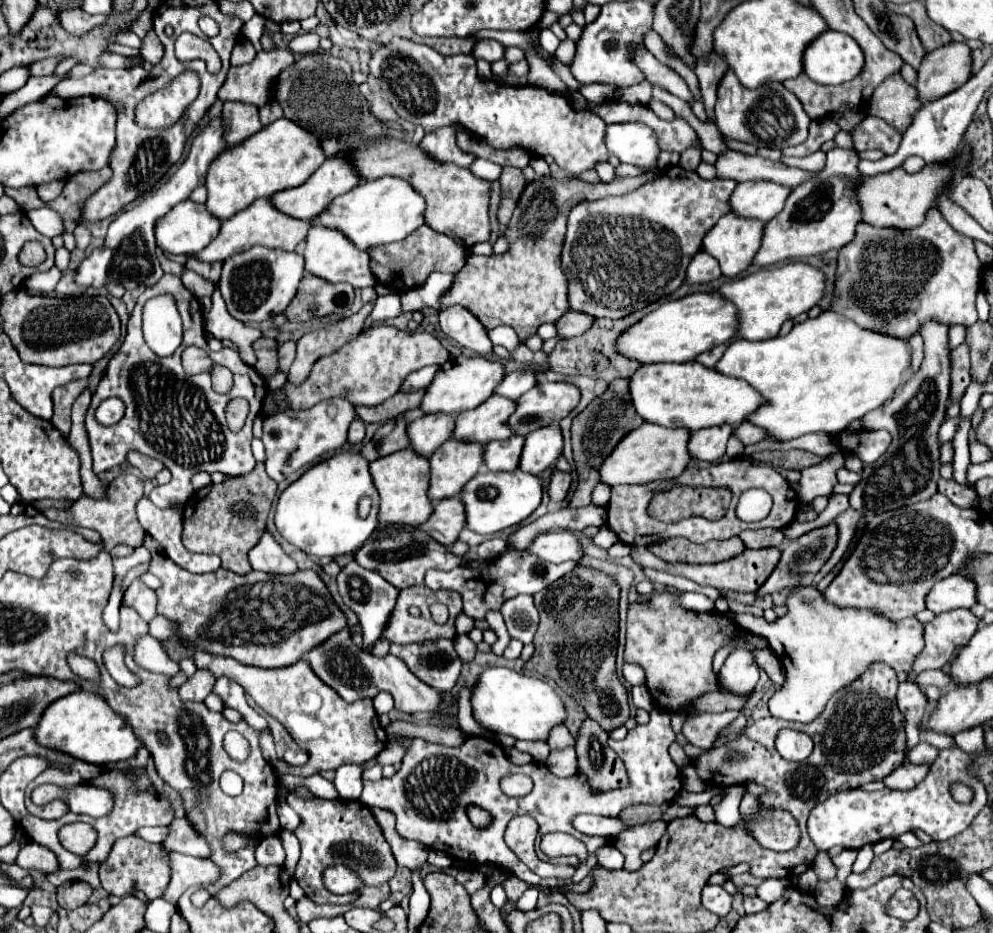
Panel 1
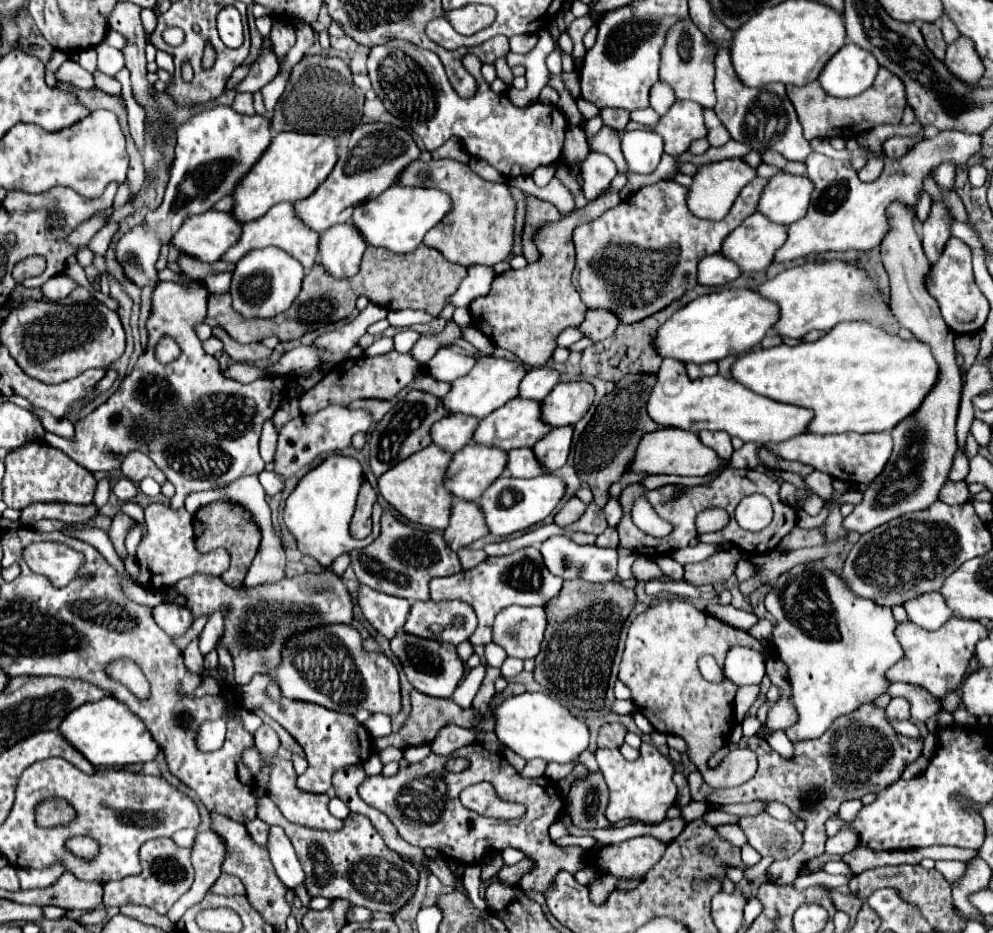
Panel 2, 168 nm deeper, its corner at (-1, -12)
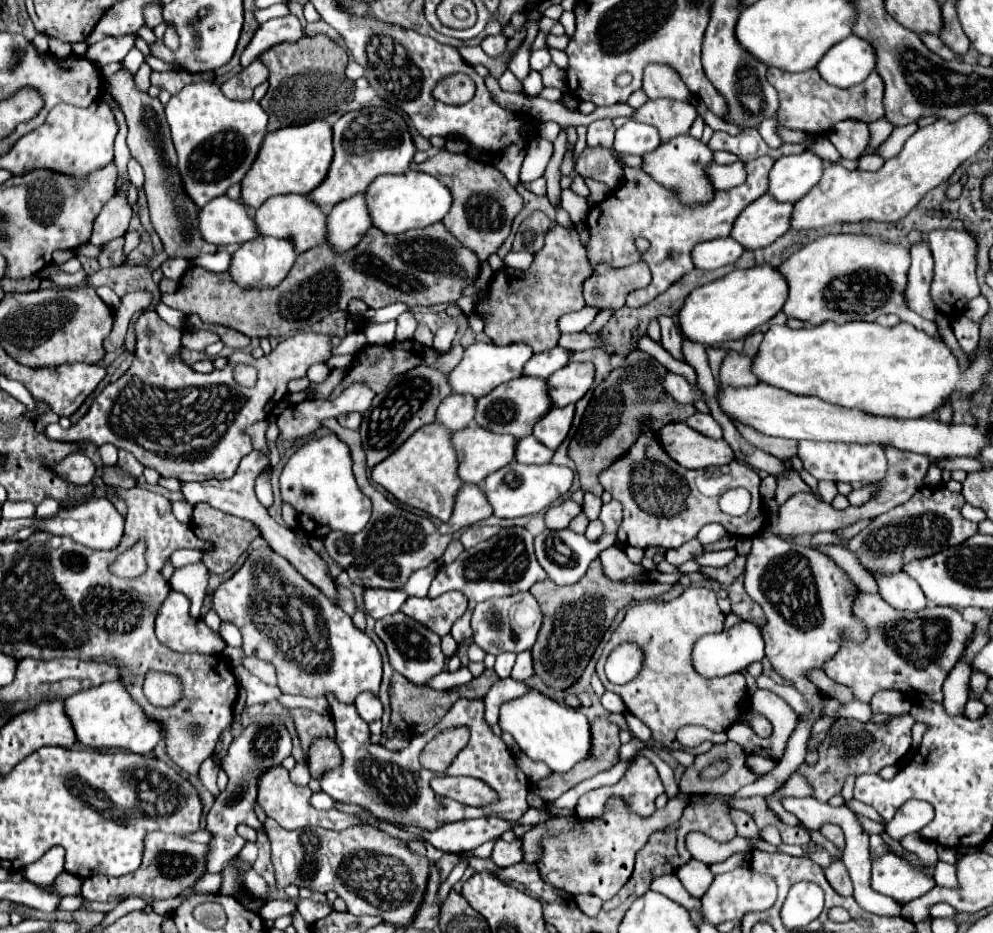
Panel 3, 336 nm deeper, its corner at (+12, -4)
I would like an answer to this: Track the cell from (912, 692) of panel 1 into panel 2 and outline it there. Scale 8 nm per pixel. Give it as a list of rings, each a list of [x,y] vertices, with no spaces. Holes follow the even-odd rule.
[[[893,698],[889,702],[889,706],[885,708],[889,720],[911,720],[911,712],[909,712],[909,702],[905,698]]]

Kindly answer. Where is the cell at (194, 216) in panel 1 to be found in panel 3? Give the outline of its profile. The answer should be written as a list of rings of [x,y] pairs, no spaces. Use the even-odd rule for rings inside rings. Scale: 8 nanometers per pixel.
[[[218,196],[200,210],[200,232],[206,242],[220,244],[244,244],[258,234],[254,224],[254,210],[242,200]]]

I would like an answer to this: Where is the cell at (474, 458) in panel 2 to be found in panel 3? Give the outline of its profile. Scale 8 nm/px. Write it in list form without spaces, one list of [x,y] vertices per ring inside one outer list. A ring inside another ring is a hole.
[[[476,424],[456,432],[454,446],[460,458],[460,478],[470,484],[482,484],[488,474],[514,460],[516,442],[512,434],[496,434]]]

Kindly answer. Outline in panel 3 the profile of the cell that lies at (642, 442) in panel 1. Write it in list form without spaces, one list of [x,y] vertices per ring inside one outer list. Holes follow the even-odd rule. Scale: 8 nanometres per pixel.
[[[686,422],[666,424],[658,432],[658,440],[662,448],[686,468],[706,468],[706,466],[722,466],[734,460],[734,452],[724,438],[714,440],[696,430],[692,430]]]

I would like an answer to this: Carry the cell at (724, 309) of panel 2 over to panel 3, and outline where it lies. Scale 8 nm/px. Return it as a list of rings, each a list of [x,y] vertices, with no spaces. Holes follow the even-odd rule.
[[[762,264],[748,270],[734,270],[724,278],[704,284],[686,298],[678,312],[678,328],[690,340],[712,346],[724,340],[736,340],[750,334],[756,326],[776,316],[788,298],[788,284],[774,266]]]

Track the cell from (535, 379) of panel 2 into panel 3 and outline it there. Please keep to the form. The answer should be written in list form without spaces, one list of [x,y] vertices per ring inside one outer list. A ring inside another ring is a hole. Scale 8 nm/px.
[[[554,346],[552,350],[534,354],[526,366],[524,366],[524,374],[526,376],[536,376],[536,378],[548,378],[550,374],[554,374],[556,370],[564,368],[568,364],[570,358],[570,350],[562,348],[562,346]]]

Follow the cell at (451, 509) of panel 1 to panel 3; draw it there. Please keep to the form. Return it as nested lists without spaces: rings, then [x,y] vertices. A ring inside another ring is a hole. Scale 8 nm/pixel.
[[[464,484],[460,488],[458,498],[456,498],[452,518],[440,526],[440,532],[442,534],[454,534],[456,530],[472,526],[484,518],[490,518],[492,514],[494,514],[492,506],[490,506],[484,490],[476,484]]]

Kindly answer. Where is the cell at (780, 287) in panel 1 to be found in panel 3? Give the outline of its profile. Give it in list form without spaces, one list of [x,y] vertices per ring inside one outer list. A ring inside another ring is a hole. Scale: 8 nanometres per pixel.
[[[826,234],[806,244],[802,250],[798,250],[786,262],[780,264],[778,272],[788,280],[790,288],[788,300],[782,310],[786,312],[786,316],[798,318],[810,326],[820,326],[828,320],[834,324],[846,324],[856,320],[874,322],[880,314],[896,314],[902,322],[908,322],[924,330],[926,334],[938,336],[936,324],[920,318],[918,314],[912,314],[912,310],[908,310],[906,302],[902,300],[908,268],[910,268],[910,250],[904,248],[902,244],[892,244],[882,236],[870,236],[870,234]]]

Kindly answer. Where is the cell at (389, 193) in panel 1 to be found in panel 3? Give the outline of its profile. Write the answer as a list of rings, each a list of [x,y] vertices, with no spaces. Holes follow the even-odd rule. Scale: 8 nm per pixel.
[[[408,170],[404,174],[380,176],[368,186],[368,208],[374,220],[374,226],[386,230],[388,234],[402,234],[404,230],[430,226],[432,222],[440,222],[452,204],[450,190],[434,176],[426,172]]]

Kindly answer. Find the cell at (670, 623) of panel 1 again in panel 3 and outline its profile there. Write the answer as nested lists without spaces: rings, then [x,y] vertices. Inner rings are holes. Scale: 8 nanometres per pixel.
[[[690,586],[682,592],[682,596],[678,596],[672,602],[640,602],[626,612],[624,620],[612,634],[610,642],[606,644],[596,664],[596,674],[602,680],[604,688],[618,694],[624,700],[628,712],[638,716],[650,728],[652,740],[672,750],[684,750],[698,756],[712,748],[710,742],[702,742],[696,748],[682,746],[676,740],[676,732],[678,728],[688,724],[704,726],[712,732],[726,732],[738,720],[746,720],[760,738],[768,738],[768,734],[772,734],[772,726],[764,716],[754,714],[752,708],[748,706],[750,694],[742,672],[708,680],[700,678],[700,674],[692,670],[690,648],[696,642],[696,638],[708,632],[722,632],[722,628],[724,628],[724,614],[718,608],[718,598],[710,588],[704,586]],[[622,642],[638,642],[640,646],[644,646],[646,664],[632,682],[616,686],[608,682],[604,674],[604,662],[608,654],[614,650],[614,646]]]

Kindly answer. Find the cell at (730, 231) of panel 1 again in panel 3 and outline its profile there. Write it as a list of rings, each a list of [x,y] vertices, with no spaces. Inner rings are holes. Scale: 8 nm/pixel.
[[[764,194],[736,218],[732,238],[746,250],[764,248],[790,230],[792,210],[792,202],[778,202],[774,196]]]

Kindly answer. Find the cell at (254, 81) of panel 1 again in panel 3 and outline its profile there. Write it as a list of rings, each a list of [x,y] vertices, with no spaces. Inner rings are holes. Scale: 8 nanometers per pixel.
[[[294,14],[278,18],[278,20],[268,20],[268,22],[260,24],[250,46],[244,50],[242,66],[248,66],[254,58],[258,58],[258,54],[276,46],[278,42],[284,42],[284,40],[292,42],[298,38],[302,38],[302,24]]]

